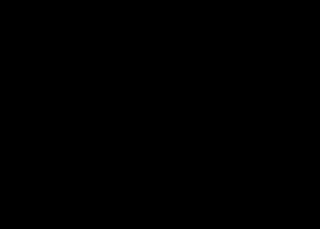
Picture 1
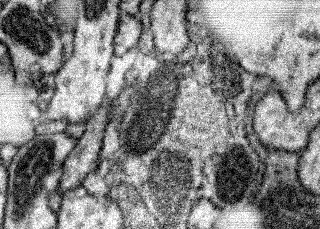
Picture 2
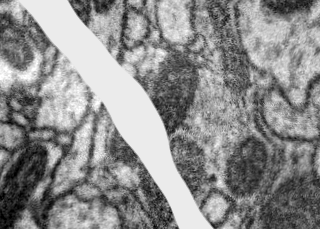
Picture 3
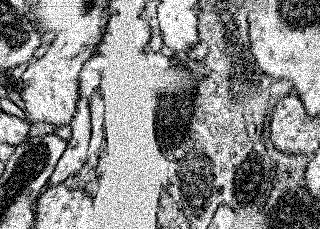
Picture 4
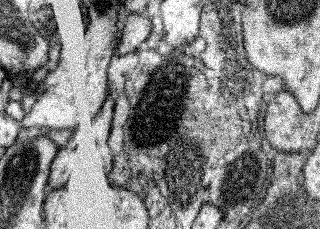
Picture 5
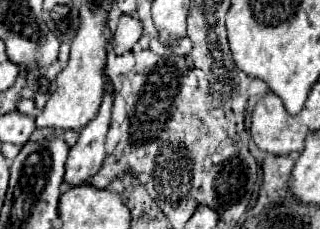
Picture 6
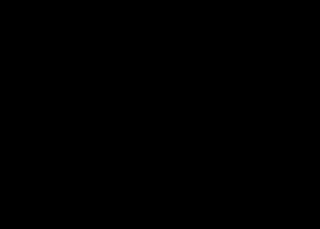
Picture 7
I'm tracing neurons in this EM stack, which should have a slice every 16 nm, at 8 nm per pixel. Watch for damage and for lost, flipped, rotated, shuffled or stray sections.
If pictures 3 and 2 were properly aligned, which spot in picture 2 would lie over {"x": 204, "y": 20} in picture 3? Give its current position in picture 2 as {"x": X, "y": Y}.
{"x": 198, "y": 24}

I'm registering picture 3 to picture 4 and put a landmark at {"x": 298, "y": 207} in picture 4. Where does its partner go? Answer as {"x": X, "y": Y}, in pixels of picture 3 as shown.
{"x": 302, "y": 198}

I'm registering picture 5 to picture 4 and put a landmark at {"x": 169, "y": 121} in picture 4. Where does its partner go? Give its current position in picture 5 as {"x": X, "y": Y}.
{"x": 150, "y": 119}

